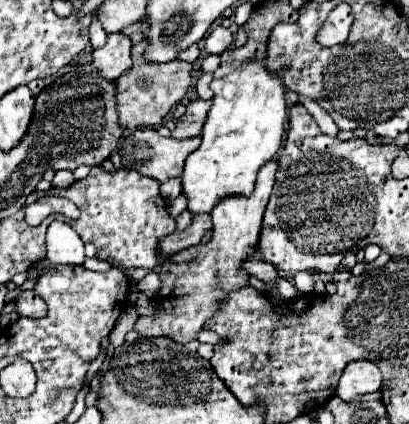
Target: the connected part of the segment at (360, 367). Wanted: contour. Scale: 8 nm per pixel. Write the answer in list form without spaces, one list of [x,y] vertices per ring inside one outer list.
[[[354,360],[346,366],[346,370],[338,382],[336,394],[342,400],[352,402],[354,398],[358,398],[362,394],[378,392],[380,386],[382,386],[382,376],[380,376],[380,370],[374,362]]]

